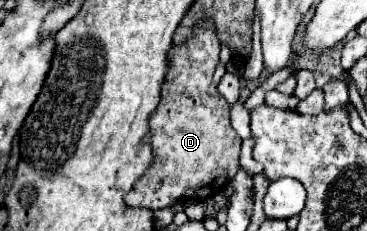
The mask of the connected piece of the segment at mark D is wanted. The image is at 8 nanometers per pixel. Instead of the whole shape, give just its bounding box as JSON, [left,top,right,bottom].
[124,22,242,210]

